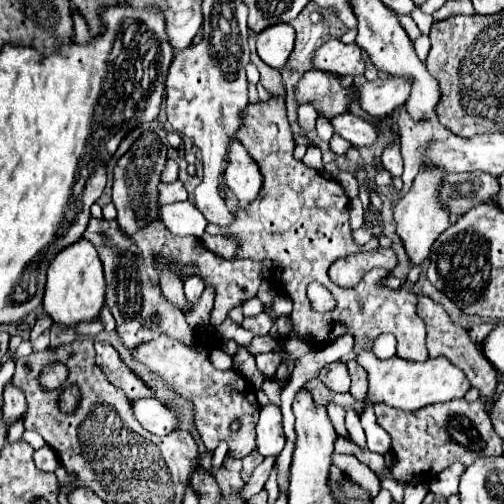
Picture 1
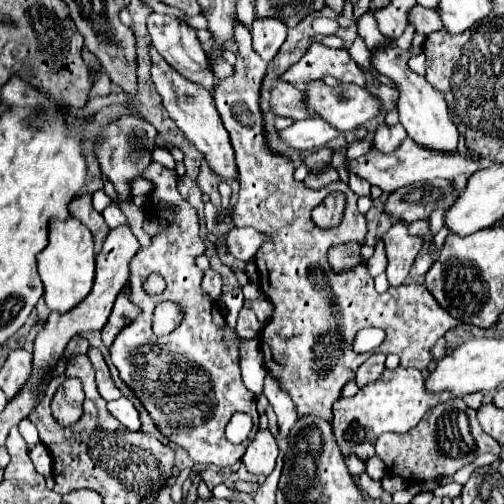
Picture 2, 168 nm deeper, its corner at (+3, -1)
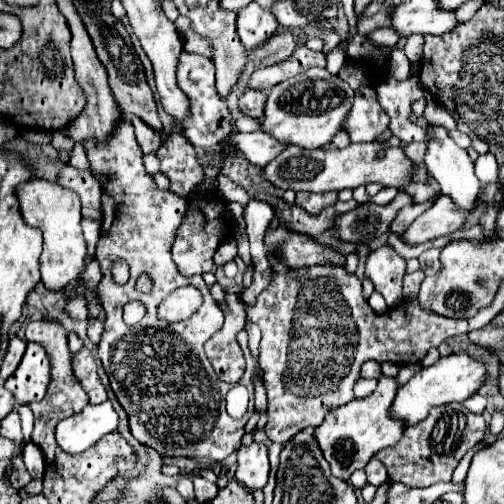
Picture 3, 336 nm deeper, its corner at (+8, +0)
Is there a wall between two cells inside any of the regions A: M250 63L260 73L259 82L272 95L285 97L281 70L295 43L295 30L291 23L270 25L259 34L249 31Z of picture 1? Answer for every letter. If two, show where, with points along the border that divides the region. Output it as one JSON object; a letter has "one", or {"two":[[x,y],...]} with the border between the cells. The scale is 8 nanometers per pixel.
{"A":{"two":[[257,34],[257,55],[271,67],[278,70]]}}

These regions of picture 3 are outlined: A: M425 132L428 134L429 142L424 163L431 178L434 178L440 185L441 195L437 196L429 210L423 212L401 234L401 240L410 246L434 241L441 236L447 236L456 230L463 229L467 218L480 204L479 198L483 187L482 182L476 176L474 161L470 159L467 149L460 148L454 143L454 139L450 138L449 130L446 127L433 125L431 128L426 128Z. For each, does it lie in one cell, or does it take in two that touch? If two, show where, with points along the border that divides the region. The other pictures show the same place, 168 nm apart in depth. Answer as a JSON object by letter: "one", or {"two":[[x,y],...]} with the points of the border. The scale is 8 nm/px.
{"A":{"two":[[441,195],[445,194],[458,207],[471,212]]}}

